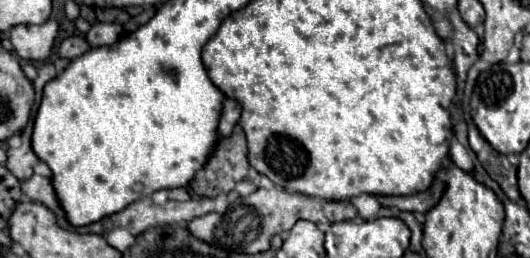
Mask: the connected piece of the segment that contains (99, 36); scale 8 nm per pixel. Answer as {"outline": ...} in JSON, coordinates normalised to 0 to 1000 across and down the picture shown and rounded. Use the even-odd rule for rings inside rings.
{"outline":[[[181,85],[162,132],[162,163],[170,171],[170,186],[208,178],[208,171],[219,171],[219,155],[226,155],[226,140],[230,140],[230,101],[226,93]]]}

